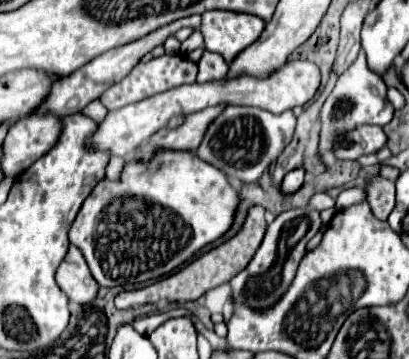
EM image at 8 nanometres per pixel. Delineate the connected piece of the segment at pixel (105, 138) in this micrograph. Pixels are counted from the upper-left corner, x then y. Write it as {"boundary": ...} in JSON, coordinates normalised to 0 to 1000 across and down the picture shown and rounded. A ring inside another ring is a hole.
{"boundary":[[[704,170],[694,187],[685,187],[670,209],[655,220],[616,220],[616,214],[582,214],[562,226],[518,226],[518,231],[469,231],[445,237],[421,253],[401,253],[386,265],[372,265],[352,281],[308,292],[298,304],[264,309],[249,343],[240,343],[235,365],[215,387],[215,415],[230,421],[259,421],[269,432],[313,437],[362,398],[362,387],[411,343],[421,320],[465,320],[469,309],[489,309],[494,298],[553,287],[553,292],[611,292],[636,298],[660,315],[689,315],[699,304],[719,304],[729,292],[748,292],[768,276],[773,253],[782,242],[782,192],[758,170]]]}

